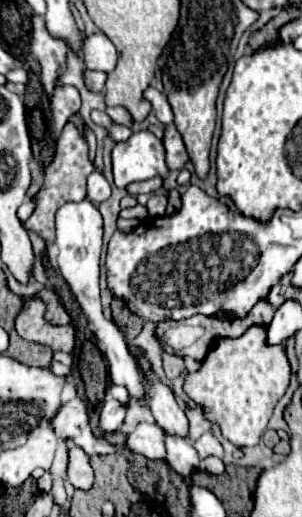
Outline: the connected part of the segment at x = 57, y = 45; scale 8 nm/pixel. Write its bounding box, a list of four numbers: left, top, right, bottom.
[31,17,67,95]

